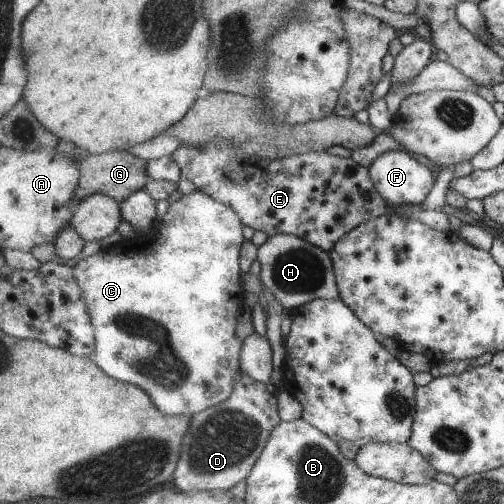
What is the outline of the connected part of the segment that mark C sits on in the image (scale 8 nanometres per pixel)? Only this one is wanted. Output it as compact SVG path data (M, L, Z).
M195 190L170 204L161 221L156 222L149 233L121 240L115 246L102 249L96 254L80 260L73 267L73 272L75 272L79 286L83 288L83 300L87 300L91 322L95 324L95 337L97 338L97 342L95 342L97 348L93 355L95 364L108 376L145 390L163 414L192 418L199 412L228 400L237 384L235 374L241 371L241 352L244 344L243 338L237 334L237 324L243 314L245 308L243 302L246 297L245 284L243 284L244 273L241 272L241 266L239 266L239 252L241 252L243 240L247 239L243 237L243 222L241 222L239 214L231 206L215 200L213 196Z

